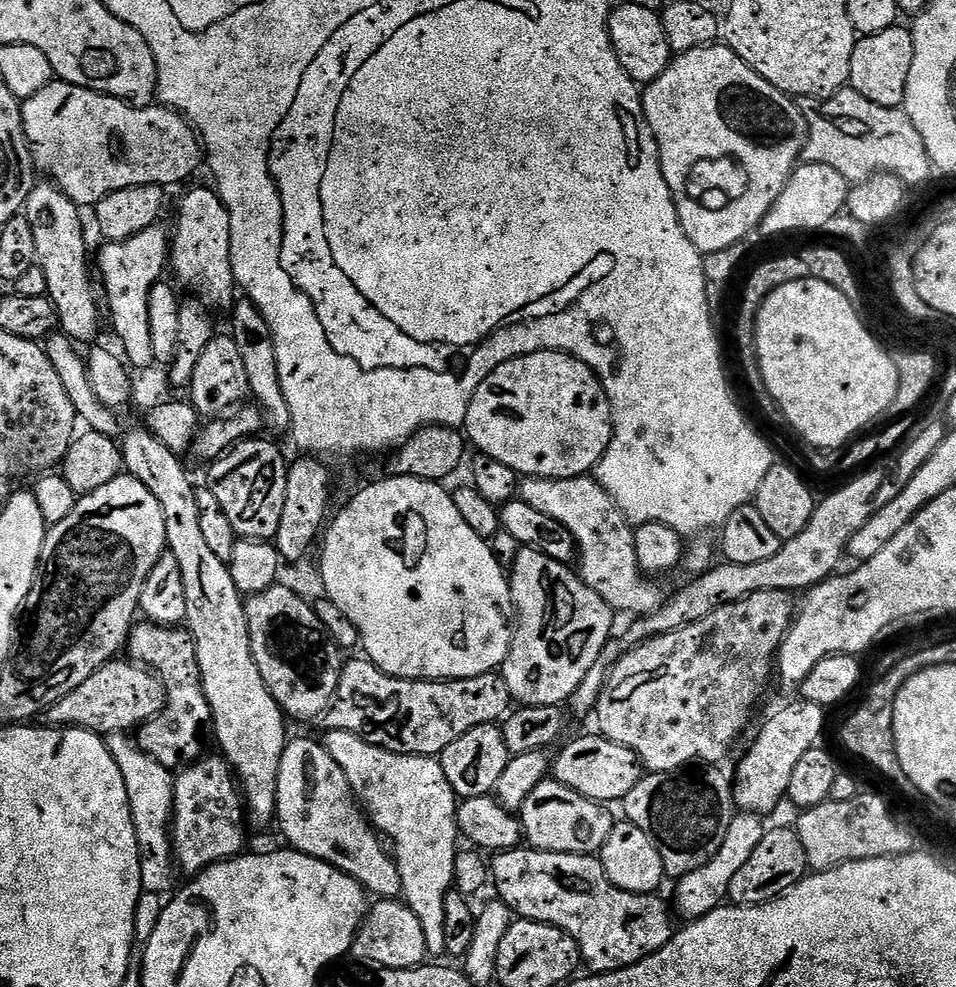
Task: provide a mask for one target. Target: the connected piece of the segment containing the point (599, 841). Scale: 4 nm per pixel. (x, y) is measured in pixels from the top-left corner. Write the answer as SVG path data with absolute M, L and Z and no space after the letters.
M549 778L534 786L518 815L523 839L540 853L569 852L586 856L599 853L606 838L610 838L614 817L608 811L605 805L570 790L570 786L562 786L555 778Z

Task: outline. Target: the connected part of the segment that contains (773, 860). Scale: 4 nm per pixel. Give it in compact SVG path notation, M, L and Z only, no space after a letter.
M769 827L754 854L750 854L750 859L742 865L742 870L738 870L734 882L730 882L728 900L734 904L765 904L790 891L809 872L806 850L802 850L802 838L798 838L795 827Z

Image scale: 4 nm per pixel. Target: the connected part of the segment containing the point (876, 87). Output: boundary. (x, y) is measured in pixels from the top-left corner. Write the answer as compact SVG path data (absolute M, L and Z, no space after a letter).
M893 26L873 36L860 36L850 58L850 86L878 106L900 108L906 98L910 66L914 66L914 38L907 27Z

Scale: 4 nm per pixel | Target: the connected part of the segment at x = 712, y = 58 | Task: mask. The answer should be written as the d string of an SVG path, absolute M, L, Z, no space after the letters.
M713 42L707 48L695 48L673 55L666 70L662 70L662 74L658 74L658 78L654 78L654 82L643 89L642 99L644 117L647 118L650 130L660 147L662 174L666 178L666 186L670 186L670 194L676 203L678 218L686 238L690 238L690 242L694 242L694 246L701 254L726 250L726 246L734 246L747 241L747 236L752 231L755 233L759 229L764 215L774 206L774 202L782 194L786 182L801 163L804 143L808 141L808 127L799 103L793 97L787 96L785 92L780 92L774 86L770 86L770 82L766 82L766 78L762 78L757 72L750 70L750 66L746 66L746 62L742 62L742 58L738 58L738 54L734 54L734 50L730 50L728 45L723 42Z

